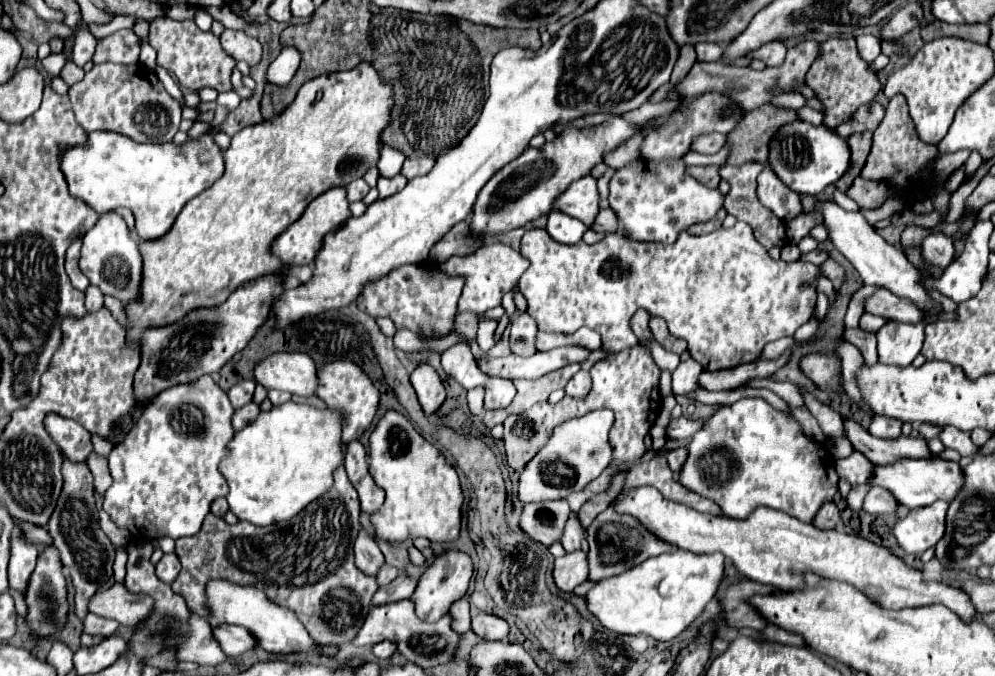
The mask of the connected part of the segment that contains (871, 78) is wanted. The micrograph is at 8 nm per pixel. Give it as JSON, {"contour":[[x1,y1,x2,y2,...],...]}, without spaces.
{"contour":[[836,37,836,39,828,39,828,41,820,43,820,55,812,63,812,67,806,75,806,83,808,83,808,87,814,89,816,97,824,103,824,107,826,107,824,125,830,129,836,129,840,123,848,121,848,117,860,105,870,103,880,89,876,75,872,71,868,71,868,63,864,59,860,59,854,37,848,37,848,39]]}

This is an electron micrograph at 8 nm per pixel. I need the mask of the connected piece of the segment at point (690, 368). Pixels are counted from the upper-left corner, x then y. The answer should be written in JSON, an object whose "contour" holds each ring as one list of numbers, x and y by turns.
{"contour":[[684,361,678,365,678,369,672,373,672,389,676,395,688,395,688,393,694,393,700,387,698,383,698,377,703,372,704,368,698,363,698,361]]}

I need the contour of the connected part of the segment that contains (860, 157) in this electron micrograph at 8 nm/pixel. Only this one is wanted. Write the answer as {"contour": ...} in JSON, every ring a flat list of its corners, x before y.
{"contour":[[866,131,866,133,854,133,848,137,848,145,850,145,850,169,844,173,844,177,840,177,836,181,836,187,840,191,848,191,848,187,852,185,854,177,862,171,864,163,866,163,866,157,870,153,870,141,872,141,872,133]]}

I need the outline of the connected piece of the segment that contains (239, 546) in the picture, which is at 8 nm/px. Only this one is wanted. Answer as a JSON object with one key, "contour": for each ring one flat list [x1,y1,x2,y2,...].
{"contour":[[344,467,334,473,334,487,312,501,290,521,268,527,240,521,228,525,212,513,204,519,198,535,176,541,182,571,172,591,186,599,186,605,210,621,206,607,206,585,212,579,226,579,236,585,262,589,270,601,290,609,318,643,350,643,378,589,376,577,368,577,354,565,354,537,360,533,360,501]]}

